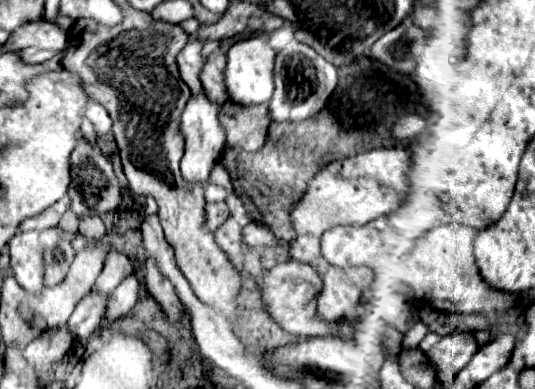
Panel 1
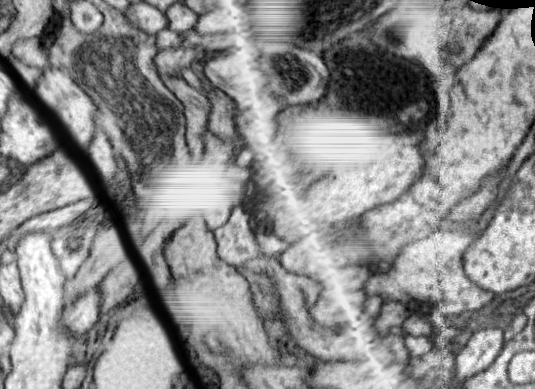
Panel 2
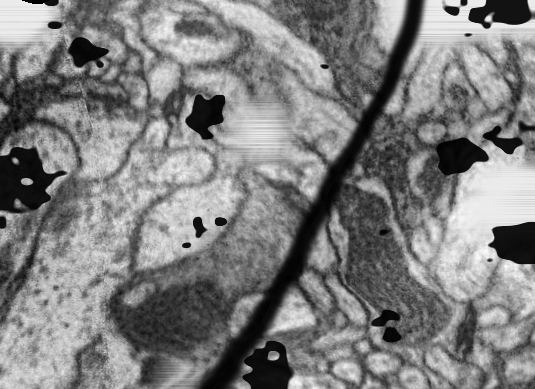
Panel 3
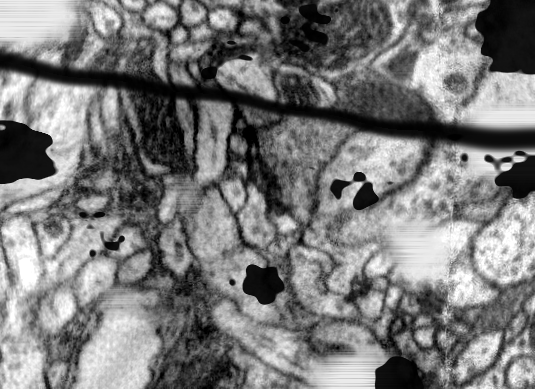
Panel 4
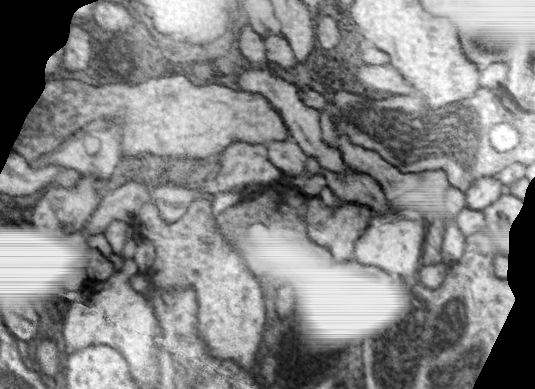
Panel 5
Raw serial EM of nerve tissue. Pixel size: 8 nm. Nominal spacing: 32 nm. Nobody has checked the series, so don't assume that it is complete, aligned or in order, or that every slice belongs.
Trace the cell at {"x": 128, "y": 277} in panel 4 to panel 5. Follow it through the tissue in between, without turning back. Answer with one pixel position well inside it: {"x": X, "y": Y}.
{"x": 251, "y": 47}

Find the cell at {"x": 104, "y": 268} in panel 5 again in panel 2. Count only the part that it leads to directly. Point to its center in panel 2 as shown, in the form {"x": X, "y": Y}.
{"x": 394, "y": 312}

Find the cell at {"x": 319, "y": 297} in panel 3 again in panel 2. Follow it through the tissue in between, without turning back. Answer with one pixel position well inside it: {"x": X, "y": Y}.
{"x": 223, "y": 126}

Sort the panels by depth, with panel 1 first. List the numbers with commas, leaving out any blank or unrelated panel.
1, 3, 4, 2, 5

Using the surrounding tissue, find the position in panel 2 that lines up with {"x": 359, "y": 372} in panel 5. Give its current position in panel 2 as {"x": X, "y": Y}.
{"x": 373, "y": 24}

